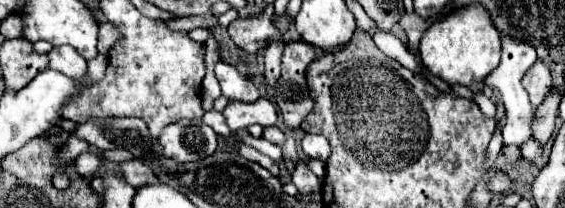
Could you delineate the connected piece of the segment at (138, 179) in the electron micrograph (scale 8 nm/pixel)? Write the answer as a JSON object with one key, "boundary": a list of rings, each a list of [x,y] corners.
{"boundary":[[[129,160],[129,162],[123,162],[121,168],[119,168],[121,176],[125,178],[127,184],[131,184],[133,188],[139,188],[143,184],[149,184],[149,182],[157,182],[157,176],[153,174],[153,170],[149,170],[145,164],[141,164],[139,160]]]}

